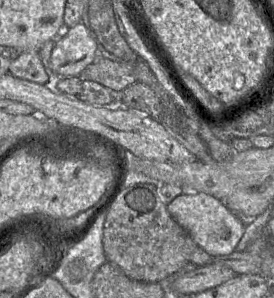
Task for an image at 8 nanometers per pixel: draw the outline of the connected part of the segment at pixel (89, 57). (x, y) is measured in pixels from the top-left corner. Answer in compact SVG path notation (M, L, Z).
M83 23L65 28L55 40L50 68L59 75L78 76L98 58L96 42Z

